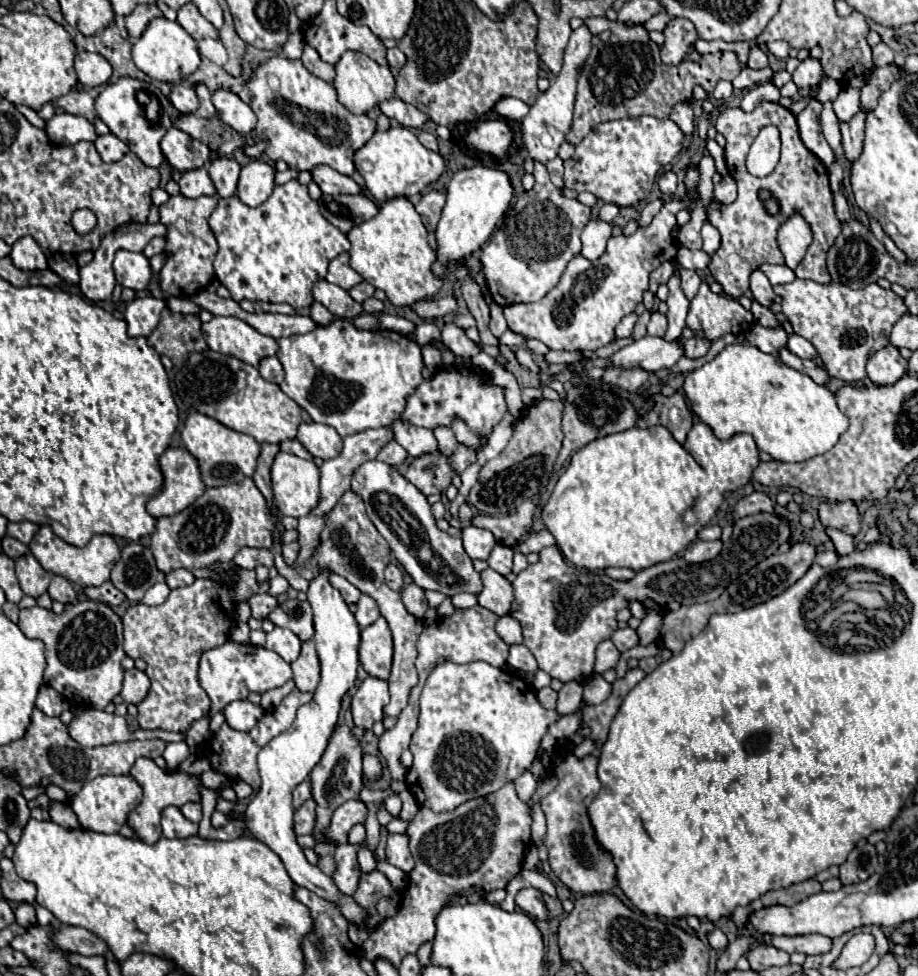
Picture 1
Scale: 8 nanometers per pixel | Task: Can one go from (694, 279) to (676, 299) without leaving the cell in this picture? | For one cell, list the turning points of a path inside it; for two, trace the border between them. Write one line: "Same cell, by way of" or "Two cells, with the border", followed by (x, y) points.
Two cells, with the border (681, 267), (681, 287), (684, 291), (684, 294), (686, 295), (686, 298), (688, 298), (688, 300), (690, 301)

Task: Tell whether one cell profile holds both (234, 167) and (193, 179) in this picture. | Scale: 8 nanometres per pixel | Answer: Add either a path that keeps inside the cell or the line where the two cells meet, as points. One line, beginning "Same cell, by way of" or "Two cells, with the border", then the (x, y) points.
Two cells, with the border (205, 167), (208, 169), (208, 174), (210, 175), (210, 178), (212, 179), (214, 186), (216, 187), (219, 198)

